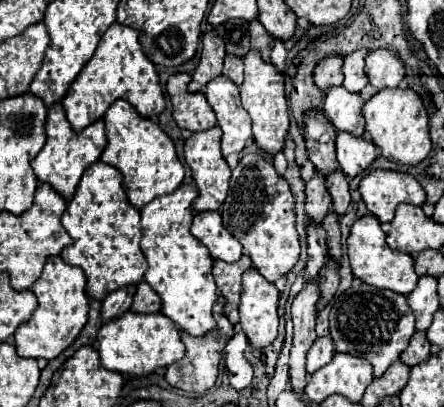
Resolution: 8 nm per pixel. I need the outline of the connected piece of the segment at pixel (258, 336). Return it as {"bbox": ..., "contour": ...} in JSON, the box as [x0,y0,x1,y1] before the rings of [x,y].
{"bbox":[239,266,279,348],"contour":[[[253,266],[243,274],[243,290],[239,302],[241,330],[253,348],[265,348],[277,338],[277,302],[279,290],[265,280]]]}

